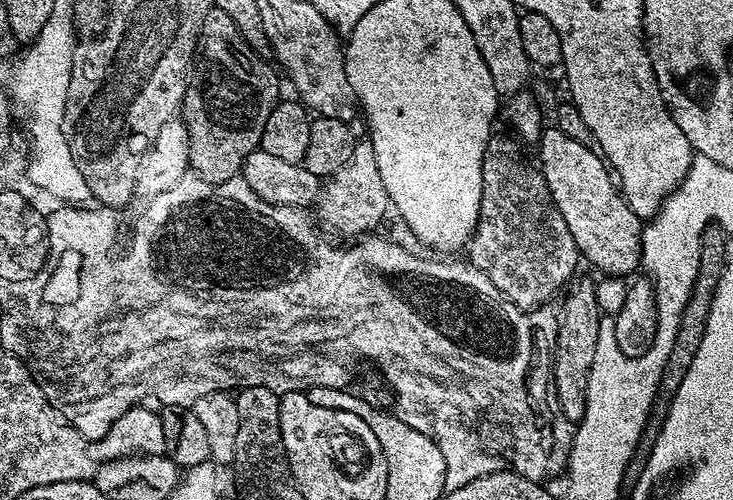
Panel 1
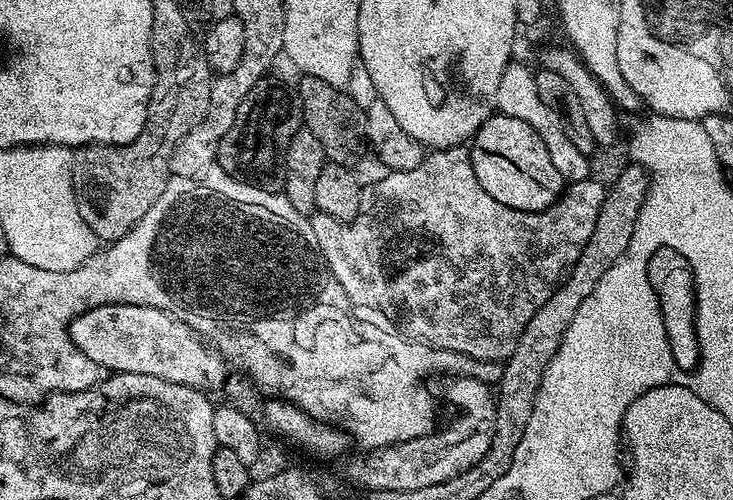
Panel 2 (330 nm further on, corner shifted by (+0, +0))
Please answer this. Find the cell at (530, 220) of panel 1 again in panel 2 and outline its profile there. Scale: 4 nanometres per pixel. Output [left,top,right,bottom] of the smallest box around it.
[310,147,605,362]

